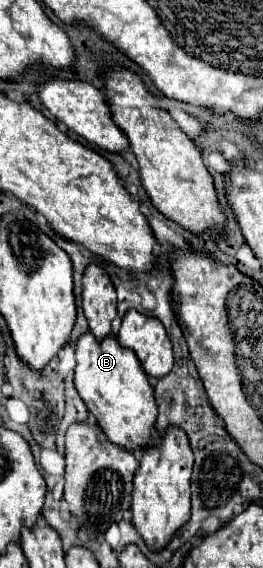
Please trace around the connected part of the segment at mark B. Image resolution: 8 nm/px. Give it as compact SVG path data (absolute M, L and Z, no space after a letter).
M87 331L75 343L75 357L75 387L105 435L113 443L131 451L145 447L151 439L151 427L157 419L157 405L149 377L139 367L141 363L133 355L133 351L121 347L121 343L117 343L117 337L113 335L97 341L97 337Z

